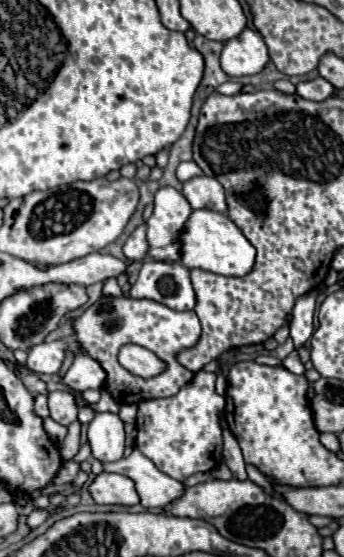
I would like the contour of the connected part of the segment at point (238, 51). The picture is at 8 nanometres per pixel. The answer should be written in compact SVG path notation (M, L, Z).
M242 30L236 38L228 40L220 54L222 70L228 76L258 74L270 60L268 48L256 30Z

